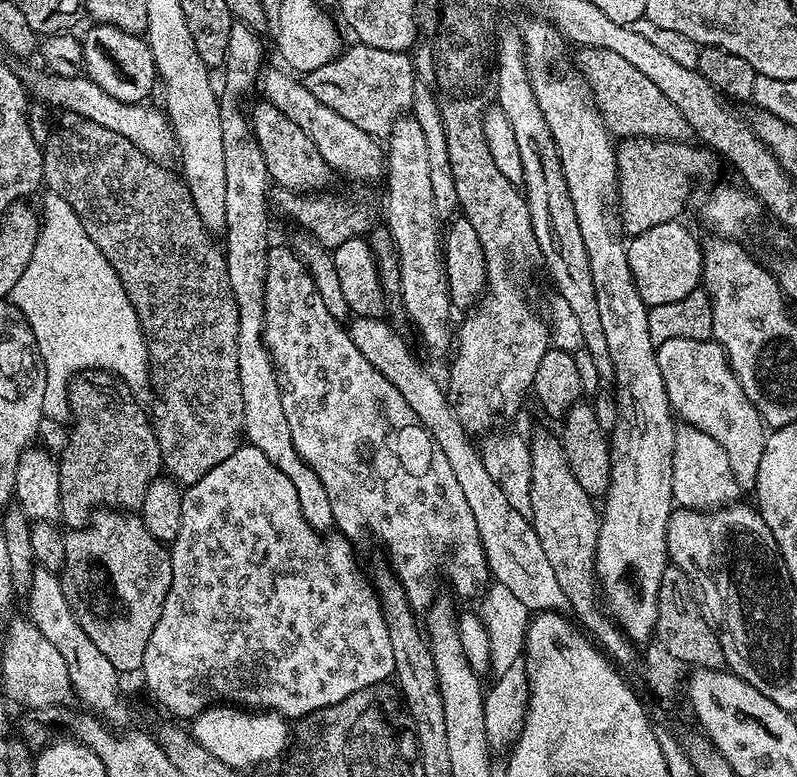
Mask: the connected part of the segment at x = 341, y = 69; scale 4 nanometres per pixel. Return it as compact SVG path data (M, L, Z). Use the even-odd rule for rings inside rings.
M359 42L353 45L353 48L345 47L336 59L326 62L326 66L318 66L318 70L307 73L308 89L310 94L314 94L314 98L318 98L318 102L330 106L334 114L342 114L346 122L354 122L358 130L366 130L366 134L377 138L387 137L394 122L411 109L414 86L418 83L416 65L408 52L378 50L374 46L366 46Z

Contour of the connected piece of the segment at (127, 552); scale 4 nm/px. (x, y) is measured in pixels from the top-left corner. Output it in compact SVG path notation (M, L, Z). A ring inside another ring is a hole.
M97 510L83 528L71 529L64 541L66 558L59 578L66 602L70 610L74 610L74 618L78 618L90 642L94 642L94 646L98 646L98 650L102 650L102 654L114 662L117 672L139 673L146 654L146 642L150 642L154 626L158 626L158 618L170 590L172 558L169 549L152 537L139 515L128 510Z

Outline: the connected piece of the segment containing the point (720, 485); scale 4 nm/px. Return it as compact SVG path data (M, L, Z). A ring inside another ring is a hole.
M681 423L672 447L672 498L684 510L711 510L737 503L742 489L730 470L726 452L710 434Z

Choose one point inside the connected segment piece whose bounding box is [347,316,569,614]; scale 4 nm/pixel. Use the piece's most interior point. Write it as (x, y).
(515, 558)

